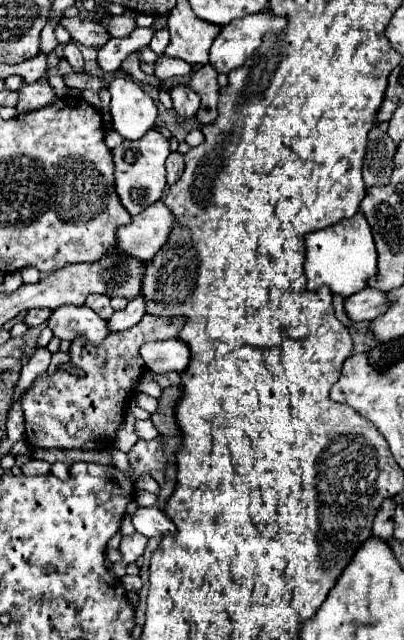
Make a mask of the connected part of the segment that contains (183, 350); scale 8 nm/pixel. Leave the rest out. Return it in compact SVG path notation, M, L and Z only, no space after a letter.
M168 339L160 343L144 343L140 347L140 357L146 363L146 369L154 373L184 373L190 351L188 345L180 339Z

